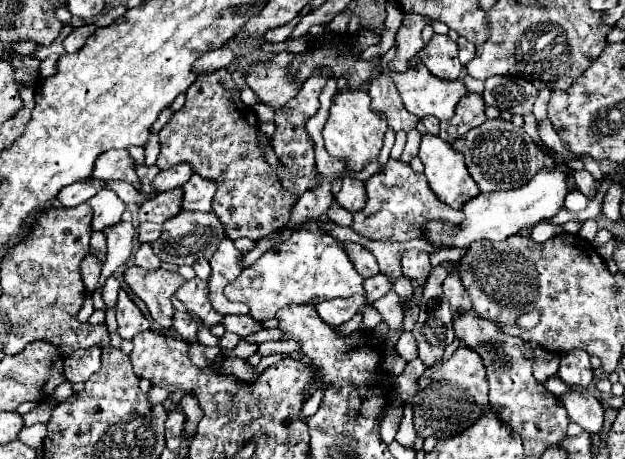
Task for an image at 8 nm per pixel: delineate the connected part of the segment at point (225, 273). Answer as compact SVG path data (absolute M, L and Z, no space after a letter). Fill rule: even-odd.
M225 239L221 241L217 253L211 257L209 265L211 265L211 277L207 281L209 285L209 299L215 311L227 315L227 313L239 313L237 303L231 303L223 297L223 289L227 283L231 283L233 279L239 277L241 273L241 263L239 263L241 253L235 249L233 241Z

